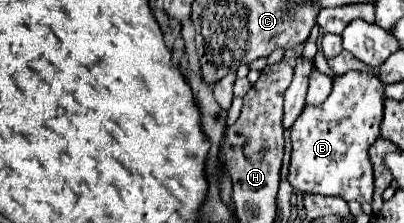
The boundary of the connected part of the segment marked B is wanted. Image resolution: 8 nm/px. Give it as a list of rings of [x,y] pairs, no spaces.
[[[346,72],[336,76],[332,94],[318,106],[306,106],[290,128],[292,160],[288,182],[294,190],[302,194],[352,198],[360,204],[370,202],[368,148],[380,136],[382,114],[384,84],[378,76],[370,72]]]

